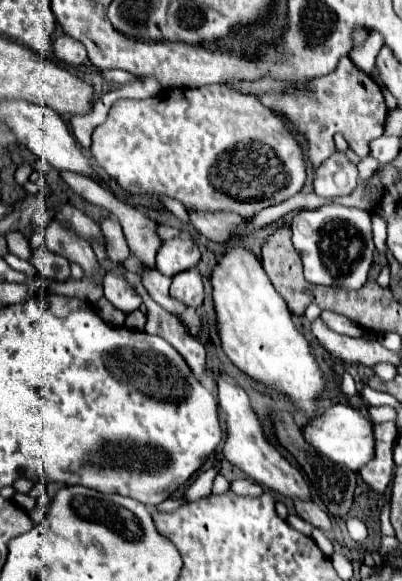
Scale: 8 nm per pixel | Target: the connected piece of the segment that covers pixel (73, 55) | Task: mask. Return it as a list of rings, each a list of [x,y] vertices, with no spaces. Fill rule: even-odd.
[[[59,34],[53,40],[53,54],[57,60],[71,64],[71,66],[81,66],[87,60],[85,46],[81,46],[81,42],[69,38],[67,34]]]

